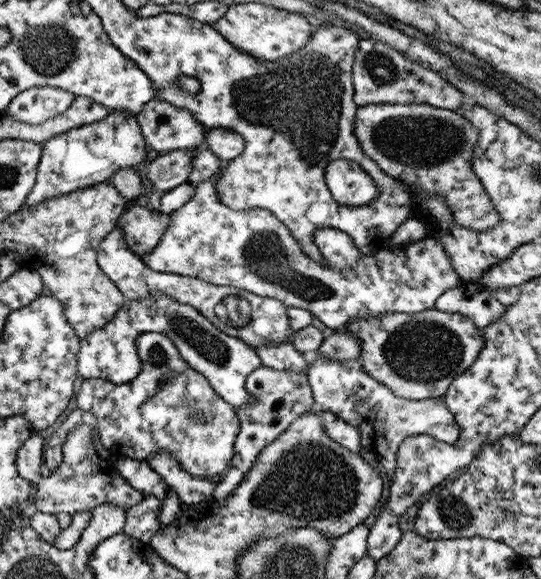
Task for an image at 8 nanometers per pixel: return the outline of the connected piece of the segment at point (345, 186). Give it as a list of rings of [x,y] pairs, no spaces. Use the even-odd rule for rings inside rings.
[[[334,160],[325,167],[324,181],[330,195],[340,205],[359,206],[386,196],[386,190],[377,187],[374,180],[352,160]]]

